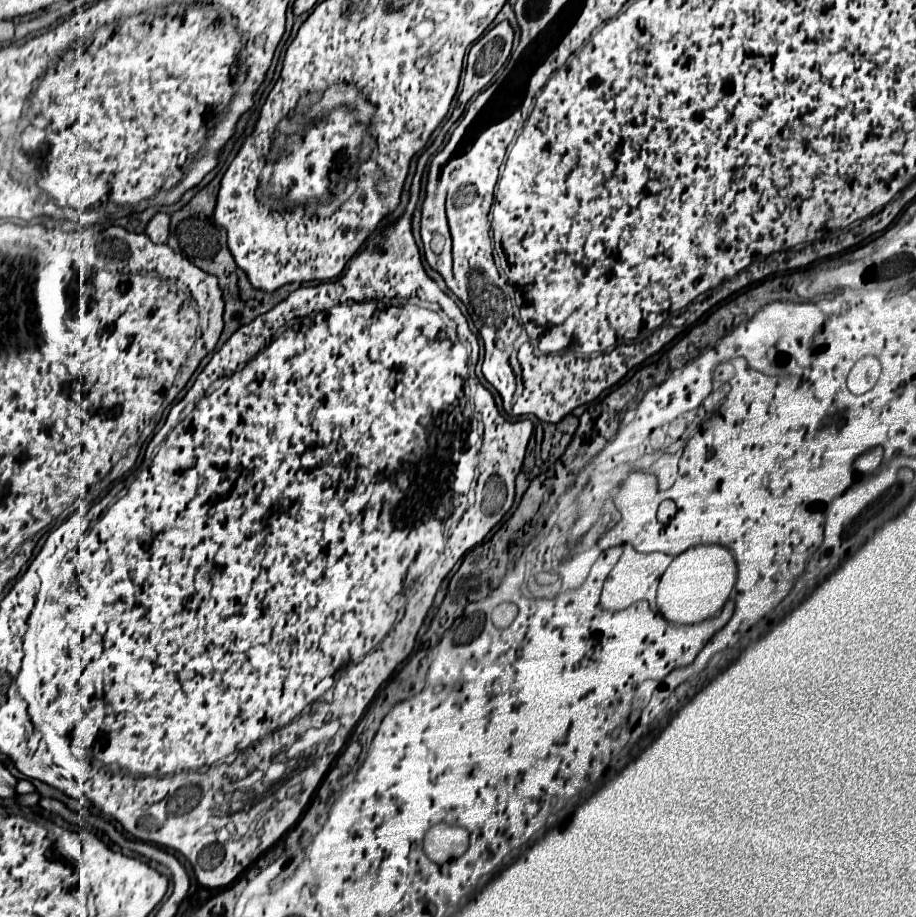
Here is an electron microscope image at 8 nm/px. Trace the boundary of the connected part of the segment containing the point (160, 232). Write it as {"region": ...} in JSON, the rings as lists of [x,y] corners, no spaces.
{"region":[[[156,212],[156,214],[150,218],[150,222],[148,222],[148,226],[146,226],[144,232],[150,236],[152,242],[162,244],[162,242],[166,242],[166,238],[168,238],[168,226],[170,226],[170,216],[164,214],[164,212]]]}

